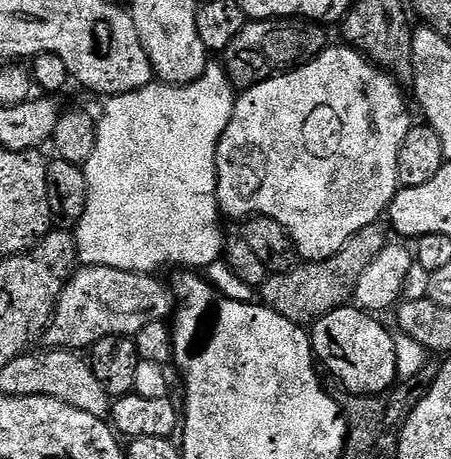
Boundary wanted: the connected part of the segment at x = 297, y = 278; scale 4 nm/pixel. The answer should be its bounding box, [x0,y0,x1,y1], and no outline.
[258,222,390,325]

